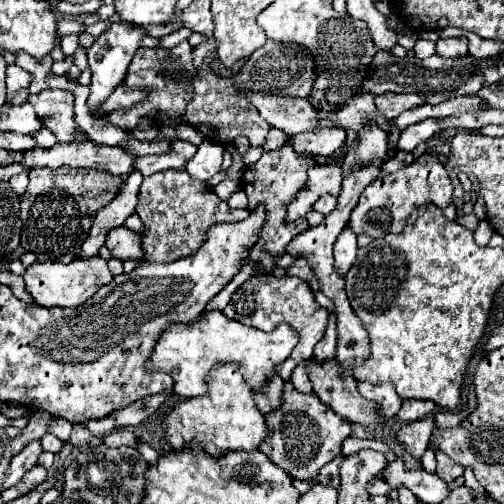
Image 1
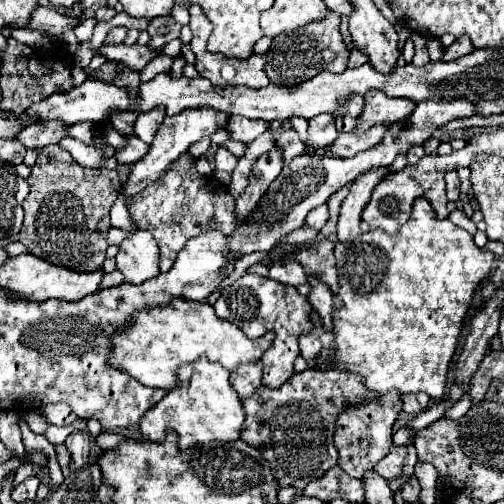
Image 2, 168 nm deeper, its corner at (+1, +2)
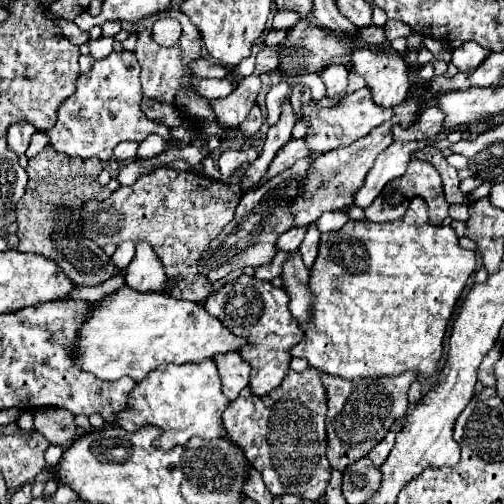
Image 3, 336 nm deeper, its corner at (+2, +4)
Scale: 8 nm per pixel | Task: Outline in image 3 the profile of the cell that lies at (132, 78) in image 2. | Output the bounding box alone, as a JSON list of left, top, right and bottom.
[47,50,169,162]

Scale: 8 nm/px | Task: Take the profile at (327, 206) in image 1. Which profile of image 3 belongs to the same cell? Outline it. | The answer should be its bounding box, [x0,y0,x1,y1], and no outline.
[277,228,307,252]

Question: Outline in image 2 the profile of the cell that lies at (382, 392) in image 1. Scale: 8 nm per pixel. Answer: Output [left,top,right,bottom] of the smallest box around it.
[242,370,380,492]

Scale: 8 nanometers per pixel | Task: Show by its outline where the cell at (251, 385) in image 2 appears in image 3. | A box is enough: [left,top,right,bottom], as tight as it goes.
[213,352,249,400]

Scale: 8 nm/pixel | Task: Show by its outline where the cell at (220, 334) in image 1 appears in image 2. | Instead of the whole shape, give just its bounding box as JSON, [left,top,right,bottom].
[110,298,274,390]

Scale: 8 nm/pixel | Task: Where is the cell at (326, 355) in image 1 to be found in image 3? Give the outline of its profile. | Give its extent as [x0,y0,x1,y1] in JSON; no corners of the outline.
[299,224,319,268]

